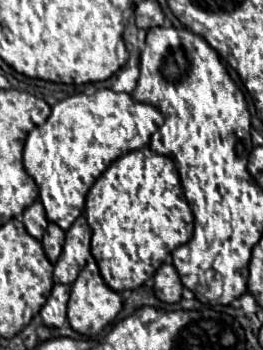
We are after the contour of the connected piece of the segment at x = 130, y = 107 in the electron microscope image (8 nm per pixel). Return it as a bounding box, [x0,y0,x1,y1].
[23,89,165,231]

